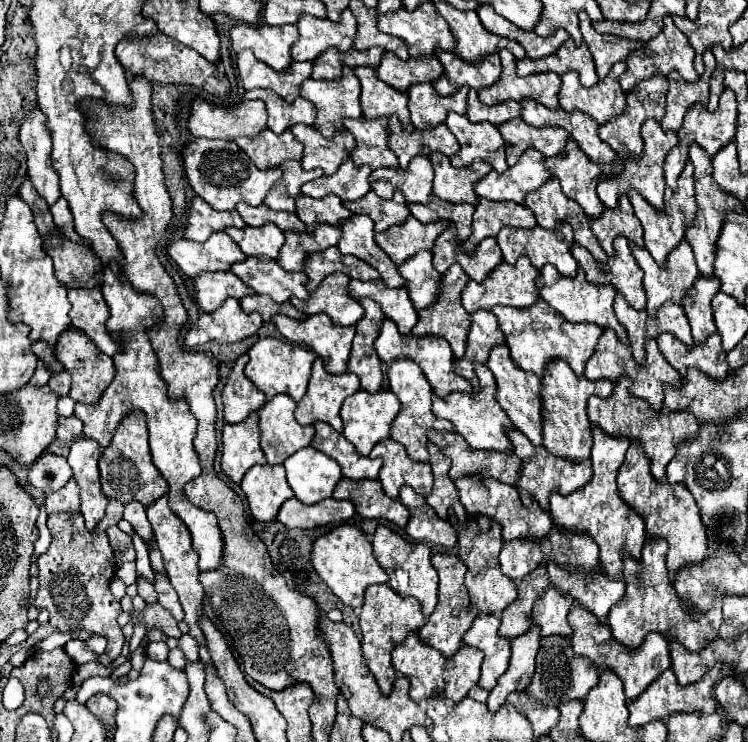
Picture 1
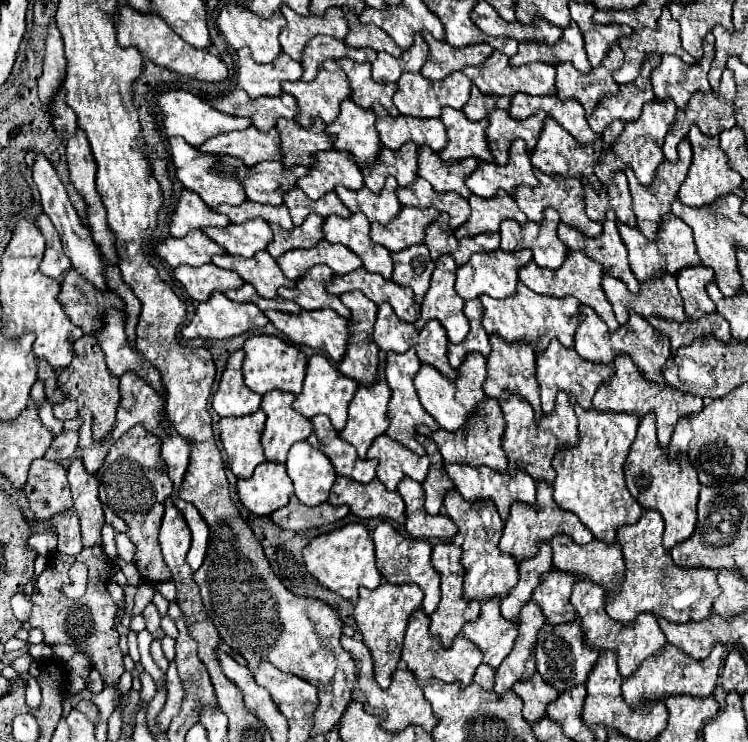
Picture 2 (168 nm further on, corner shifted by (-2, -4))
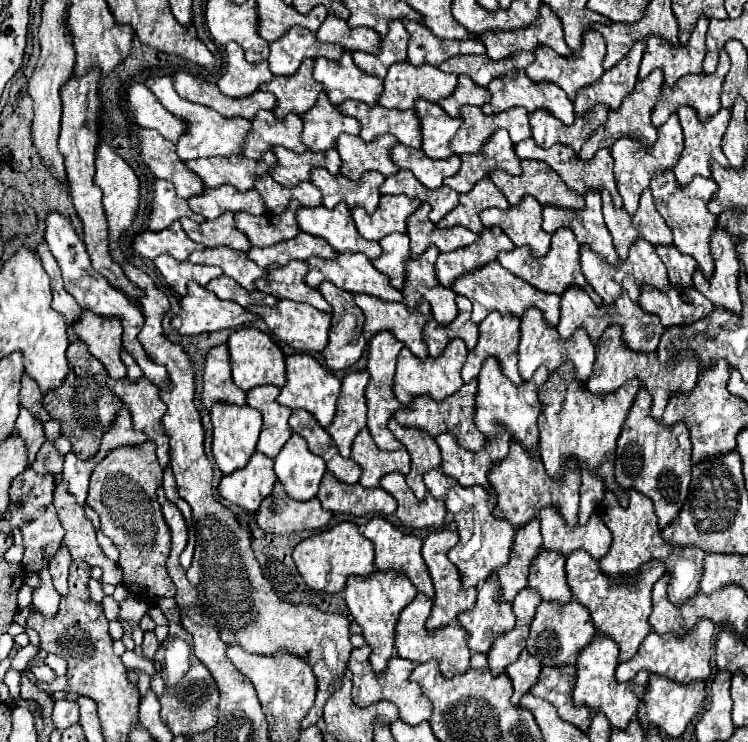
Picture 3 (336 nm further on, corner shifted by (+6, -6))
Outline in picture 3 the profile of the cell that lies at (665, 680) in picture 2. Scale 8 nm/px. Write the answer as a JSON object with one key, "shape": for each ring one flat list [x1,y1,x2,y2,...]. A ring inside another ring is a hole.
{"shape":[[700,619,692,631,686,635,660,635,656,631,650,631,648,637,642,641,638,653,622,661,616,669,616,679,618,681,628,681,636,675,636,671,646,669,652,673,660,673,672,681,680,683,692,683,698,679,707,682,710,678,710,649,712,649,712,635,714,635,714,623,710,619]]}

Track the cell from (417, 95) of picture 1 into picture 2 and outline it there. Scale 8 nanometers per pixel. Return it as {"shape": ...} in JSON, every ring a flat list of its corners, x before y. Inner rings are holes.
{"shape":[[404,73,396,85,398,85,398,91,394,97,394,105,398,107,398,111,402,115,428,119,428,117,440,117,442,107,446,107,446,105,452,109,462,109,468,103,472,83,468,81,468,77,464,73,452,73,452,77,448,75,440,83,432,83,432,81,424,79,420,73]]}

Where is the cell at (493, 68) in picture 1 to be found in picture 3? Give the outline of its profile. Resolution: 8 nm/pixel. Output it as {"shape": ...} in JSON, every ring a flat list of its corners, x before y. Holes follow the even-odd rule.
{"shape":[[402,19,406,31,410,33,408,41,408,61,412,65,434,65,438,67,442,61,454,57,454,55,468,55,468,53,486,53,484,43,476,39,466,39,466,41,448,41,432,35,426,25],[408,23,408,25,406,25]]}

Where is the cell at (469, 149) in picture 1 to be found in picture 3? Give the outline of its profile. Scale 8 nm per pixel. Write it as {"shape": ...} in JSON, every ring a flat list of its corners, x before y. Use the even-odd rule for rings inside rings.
{"shape":[[418,99,414,103,414,111,420,119,420,133,422,133,422,151,430,159,446,159,452,155,450,139,460,129,462,121,452,119,444,113,444,109,436,103,428,103,426,99]]}

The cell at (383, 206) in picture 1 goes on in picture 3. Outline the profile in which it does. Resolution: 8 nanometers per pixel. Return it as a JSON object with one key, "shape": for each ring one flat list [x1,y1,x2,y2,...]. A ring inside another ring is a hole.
{"shape":[[314,167,310,181,320,189,322,205,326,209,334,209,340,201,344,201,350,209,360,205,368,213,374,213,380,201,378,187,384,183,384,175,368,171,360,177,360,181,350,181,344,175,330,175,322,167]]}

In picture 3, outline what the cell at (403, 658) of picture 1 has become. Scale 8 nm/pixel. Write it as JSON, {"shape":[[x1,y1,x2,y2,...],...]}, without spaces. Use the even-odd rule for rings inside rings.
{"shape":[[418,593,414,601,400,613,398,623,396,623,396,649,398,655,404,659,410,659,414,663,426,663,430,659,440,661,440,671,446,677,452,677,456,673,464,673,470,667,470,647,468,647,468,633,462,631,462,627,456,625,446,625,436,631,428,631,426,619,430,615,432,599,428,599,424,593]]}

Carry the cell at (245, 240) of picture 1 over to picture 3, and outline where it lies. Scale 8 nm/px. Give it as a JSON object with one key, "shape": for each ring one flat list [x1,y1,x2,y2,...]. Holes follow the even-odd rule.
{"shape":[[224,211,224,215,220,215,212,221,204,221,200,225,192,219,180,219,180,225,184,227,188,237,202,239,204,247,226,245,226,247,236,249,236,251,248,251,250,249,248,237,234,227,234,219,232,219,230,211]]}

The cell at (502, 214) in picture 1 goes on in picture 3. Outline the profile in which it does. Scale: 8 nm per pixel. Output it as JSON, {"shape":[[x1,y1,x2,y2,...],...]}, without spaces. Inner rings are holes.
{"shape":[[490,177,480,179,472,191,464,193,458,197,458,207,452,209,440,223,436,223,436,227,440,229,448,229,454,225,464,225,468,227,472,233,480,233,484,229,478,213,488,209,488,207,498,207,498,209,506,209,510,207,510,203,506,201,506,197,496,189,496,185,490,181]]}

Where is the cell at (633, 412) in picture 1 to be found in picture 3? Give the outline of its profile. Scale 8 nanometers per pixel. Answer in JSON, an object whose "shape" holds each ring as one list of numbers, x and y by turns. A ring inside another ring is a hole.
{"shape":[[612,325,612,327,606,327,604,335,596,343,596,363,592,369,592,379,588,379,586,387,594,395,604,395,604,393,616,391,628,379,638,377,640,383,650,391,650,395,654,399,652,417,660,419,670,395,676,391,682,391,682,393,692,391,696,381,698,381,698,373,700,373,700,363,696,359,696,353,686,351,686,353,676,355,676,361,672,361,672,363,658,363,656,355,644,355,644,353,628,349,626,343,622,341,620,325]]}

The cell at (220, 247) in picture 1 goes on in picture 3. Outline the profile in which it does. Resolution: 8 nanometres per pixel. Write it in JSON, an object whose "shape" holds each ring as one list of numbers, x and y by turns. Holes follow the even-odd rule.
{"shape":[[176,221,176,223,172,223,172,227,168,227,164,231,158,231,158,233,152,233,152,231,140,233,134,239,132,249,146,259,156,259,160,253,168,253,176,261,186,261,192,251,204,249,204,245,188,239,184,229]]}

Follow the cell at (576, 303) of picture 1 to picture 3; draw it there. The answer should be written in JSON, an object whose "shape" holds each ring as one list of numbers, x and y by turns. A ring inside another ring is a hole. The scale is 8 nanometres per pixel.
{"shape":[[560,227,558,231,554,231,552,235,552,245,550,251,542,257,542,259,532,259,532,253,528,251,528,247,516,247,514,251,504,251,498,255,500,265,504,265,510,273,520,275,524,281,528,281,532,287,544,291,544,293,556,293,560,295,566,287,570,285,578,285,582,287,594,303,600,303,602,299,596,295,596,291,592,291,590,283,584,279,582,269,580,269,580,243,576,241,574,233,568,227]]}

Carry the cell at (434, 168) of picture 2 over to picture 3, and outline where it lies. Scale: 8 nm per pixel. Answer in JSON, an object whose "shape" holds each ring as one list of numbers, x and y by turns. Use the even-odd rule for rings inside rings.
{"shape":[[396,143,392,147,390,159,394,159,400,169,410,169,416,179,428,189,442,187,444,177,452,177,460,169,458,155,450,155,448,159,428,159,420,149,404,147,402,143]]}

